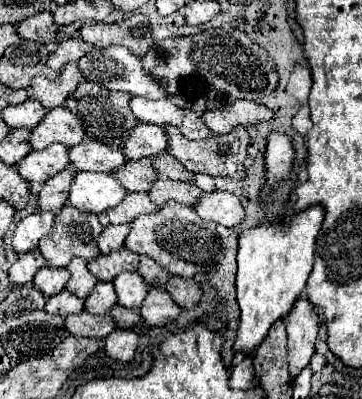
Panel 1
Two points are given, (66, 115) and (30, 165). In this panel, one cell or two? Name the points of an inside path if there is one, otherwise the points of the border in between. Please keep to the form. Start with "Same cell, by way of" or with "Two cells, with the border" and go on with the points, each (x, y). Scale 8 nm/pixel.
Two cells, with the border (32, 151), (45, 150), (45, 148), (48, 148), (51, 144), (54, 143), (64, 144), (67, 148), (70, 149)

